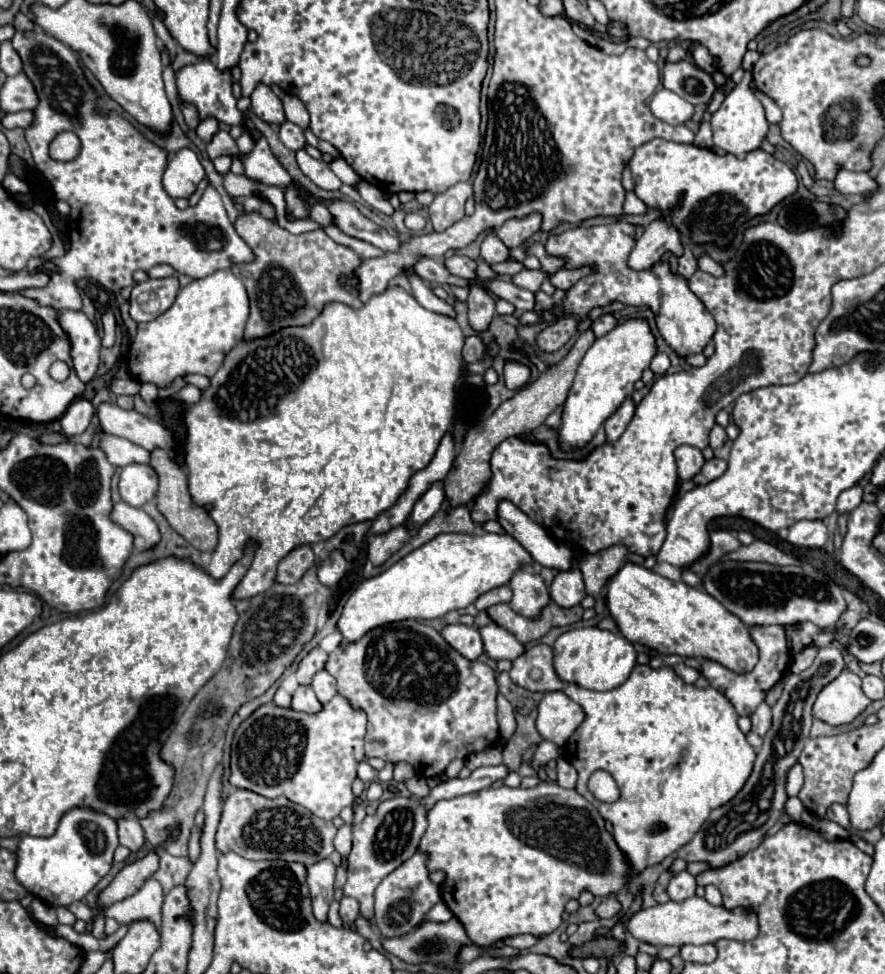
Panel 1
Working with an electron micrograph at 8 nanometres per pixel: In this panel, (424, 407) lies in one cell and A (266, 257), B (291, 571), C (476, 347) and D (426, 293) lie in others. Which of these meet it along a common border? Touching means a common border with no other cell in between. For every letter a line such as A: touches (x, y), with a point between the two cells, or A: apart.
A: touches (309, 323)
B: touches (286, 555)
C: touches (461, 351)
D: touches (430, 309)

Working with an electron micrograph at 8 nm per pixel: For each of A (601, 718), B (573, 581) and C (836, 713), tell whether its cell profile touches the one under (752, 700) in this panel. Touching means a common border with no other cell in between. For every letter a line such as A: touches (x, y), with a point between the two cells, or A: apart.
A: touches (727, 698)
B: apart
C: apart

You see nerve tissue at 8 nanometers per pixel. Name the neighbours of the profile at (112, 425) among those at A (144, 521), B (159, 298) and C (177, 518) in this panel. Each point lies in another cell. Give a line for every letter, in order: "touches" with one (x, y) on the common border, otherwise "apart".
A: apart
B: apart
C: touches (162, 448)

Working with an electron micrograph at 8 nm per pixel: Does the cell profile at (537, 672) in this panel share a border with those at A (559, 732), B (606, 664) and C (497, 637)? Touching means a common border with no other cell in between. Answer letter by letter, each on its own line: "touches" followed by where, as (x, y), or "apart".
A: touches (553, 691)
B: touches (554, 668)
C: touches (521, 654)

